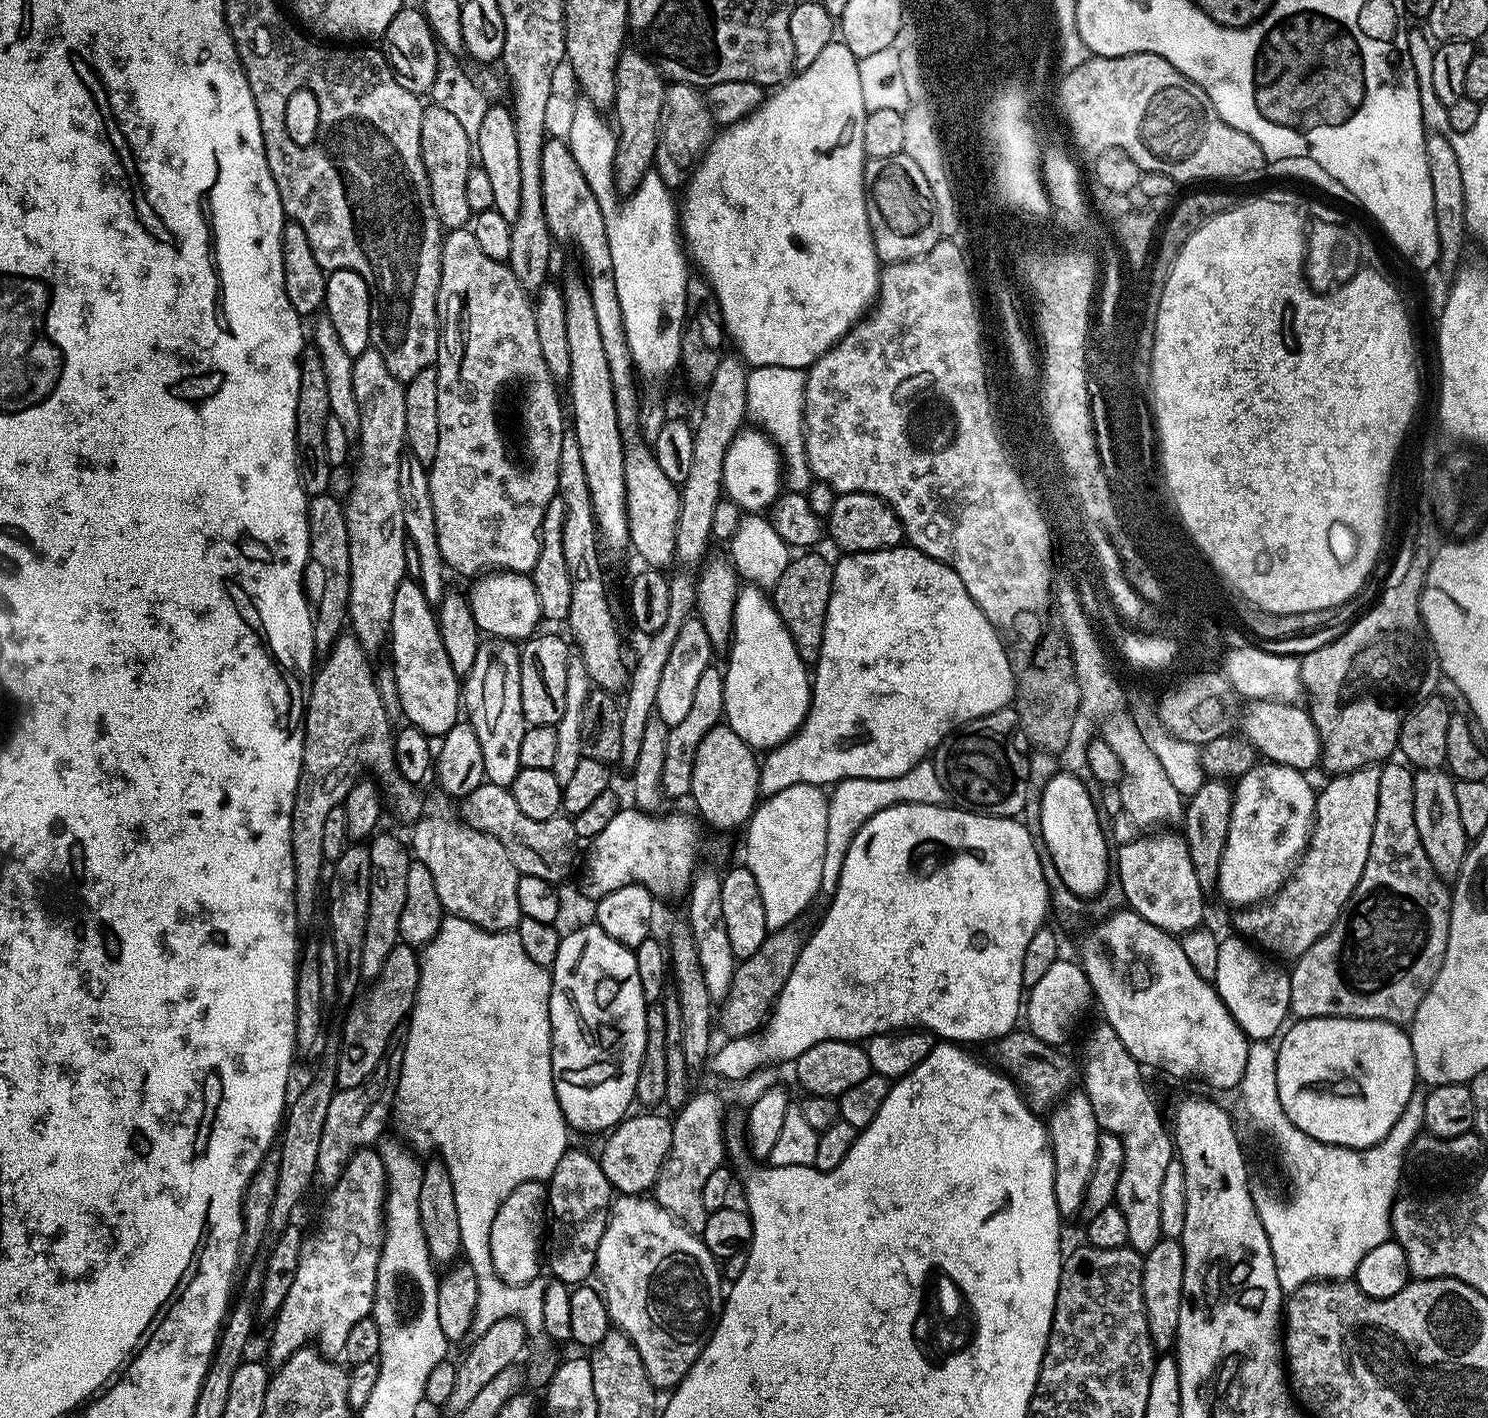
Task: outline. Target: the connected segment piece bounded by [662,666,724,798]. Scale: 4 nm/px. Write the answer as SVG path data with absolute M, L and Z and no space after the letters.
M710 666L702 674L698 682L694 702L686 718L678 722L678 726L669 728L666 738L666 763L662 766L662 786L665 797L672 796L687 797L692 791L692 779L694 778L694 754L698 754L698 746L702 738L710 734L710 730L721 723L724 714L724 674L716 666Z

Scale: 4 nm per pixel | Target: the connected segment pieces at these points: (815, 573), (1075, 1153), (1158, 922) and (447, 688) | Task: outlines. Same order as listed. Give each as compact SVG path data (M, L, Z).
M808 550L803 554L793 555L786 570L782 571L776 587L770 592L770 599L776 605L786 630L790 630L790 638L798 654L809 666L815 665L822 654L826 610L832 593L833 561L828 561L818 553L816 550Z
M1083 1090L1065 1095L1051 1109L1046 1127L1048 1141L1052 1143L1054 1198L1058 1202L1058 1210L1061 1217L1079 1217L1080 1207L1086 1198L1090 1174L1094 1170L1094 1158L1098 1158L1098 1138L1102 1131L1100 1124L1094 1118L1094 1106L1090 1106L1090 1098Z
M1175 831L1144 834L1141 840L1122 845L1120 853L1114 856L1114 871L1121 876L1124 899L1131 911L1163 932L1183 934L1201 927L1206 894L1198 886L1194 862L1190 862L1190 850L1183 835L1175 836L1172 832Z
M405 578L398 586L398 590L394 590L390 644L391 640L392 661L390 661L390 667L392 673L395 674L403 719L408 719L405 721L411 727L426 733L429 738L444 737L462 716L462 680L461 677L454 674L454 666L450 666L450 658L446 658L437 613L434 611L433 605L429 604L426 594L415 579Z

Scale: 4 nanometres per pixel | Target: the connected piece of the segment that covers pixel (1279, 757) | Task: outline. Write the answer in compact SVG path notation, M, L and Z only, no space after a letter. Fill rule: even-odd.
M1253 700L1244 712L1242 735L1265 761L1301 770L1320 764L1320 739L1311 715L1296 702Z

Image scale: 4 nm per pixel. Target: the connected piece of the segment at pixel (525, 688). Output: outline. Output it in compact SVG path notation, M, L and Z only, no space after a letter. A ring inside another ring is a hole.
M552 632L533 634L519 645L520 685L522 686L522 714L525 725L555 726L566 710L566 670L570 653L569 641Z

